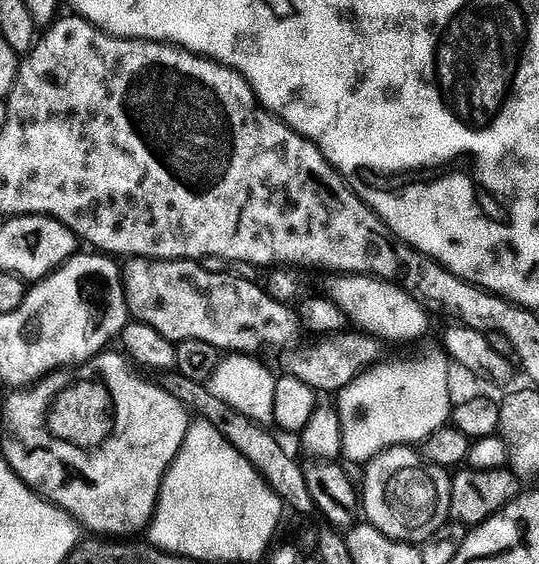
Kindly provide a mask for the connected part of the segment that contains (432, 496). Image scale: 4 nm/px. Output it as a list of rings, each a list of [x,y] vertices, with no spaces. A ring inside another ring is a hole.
[[[416,448],[387,449],[364,466],[363,517],[393,541],[420,546],[450,520],[451,473],[438,465],[423,463]]]

